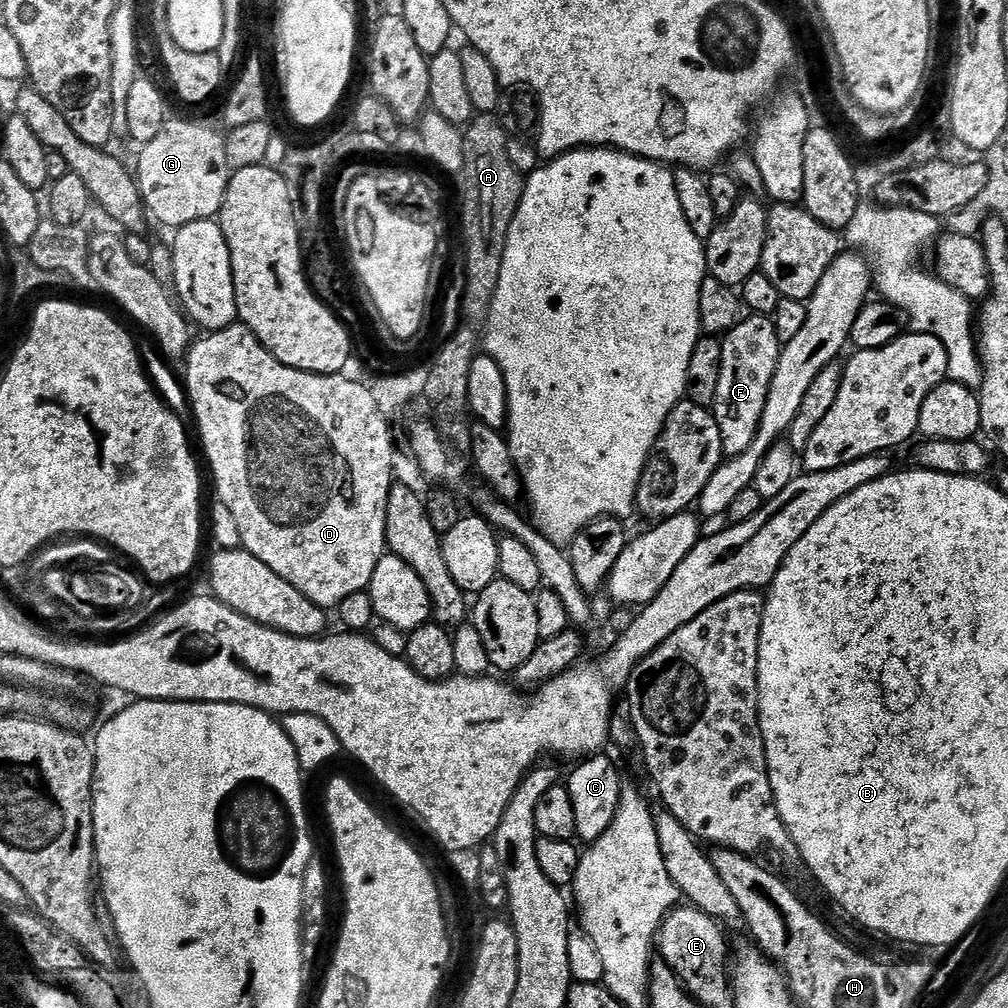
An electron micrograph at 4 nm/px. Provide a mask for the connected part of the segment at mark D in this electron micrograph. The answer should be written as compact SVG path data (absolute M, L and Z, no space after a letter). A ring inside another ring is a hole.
M239 322L231 324L229 328L223 328L217 332L205 335L205 340L197 339L192 347L188 349L186 357L186 365L188 364L188 384L186 380L186 400L192 404L192 412L196 415L196 424L200 427L200 440L204 443L204 456L208 459L208 464L212 467L212 480L216 483L215 499L226 506L226 510L230 510L230 514L234 514L234 522L238 526L238 534L240 535L240 543L242 547L250 554L254 554L254 558L258 558L258 562L266 562L266 566L270 566L270 570L274 570L274 574L278 574L278 578L286 578L286 582L290 582L290 586L294 586L294 590L302 590L302 594L306 594L306 598L310 598L310 602L314 602L320 608L325 610L339 609L342 598L350 598L350 594L358 594L367 589L368 583L374 578L374 570L378 570L378 562L386 554L388 539L386 538L386 506L390 498L390 490L392 489L396 476L396 440L392 437L392 428L389 417L382 414L378 408L377 402L371 393L367 383L359 384L356 380L351 380L348 374L337 374L335 376L323 376L322 374L314 374L313 372L303 372L302 370L294 370L290 366L286 366L282 362L278 362L278 358L274 358L274 354L270 354L270 350L266 350L262 346L262 342L258 342L258 338L250 331L245 324Z

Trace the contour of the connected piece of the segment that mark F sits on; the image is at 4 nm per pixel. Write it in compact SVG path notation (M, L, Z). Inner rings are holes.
M755 314L745 315L723 337L722 370L718 374L714 415L722 430L724 451L729 457L750 450L756 440L762 412L766 410L766 398L770 394L770 382L774 382L774 370L778 366L781 347L771 318Z

